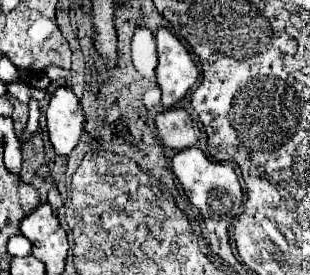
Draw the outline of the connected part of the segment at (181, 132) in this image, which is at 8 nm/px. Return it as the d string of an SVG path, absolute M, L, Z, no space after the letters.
M168 108L156 116L156 128L168 148L184 150L196 146L200 138L198 122L184 108Z

